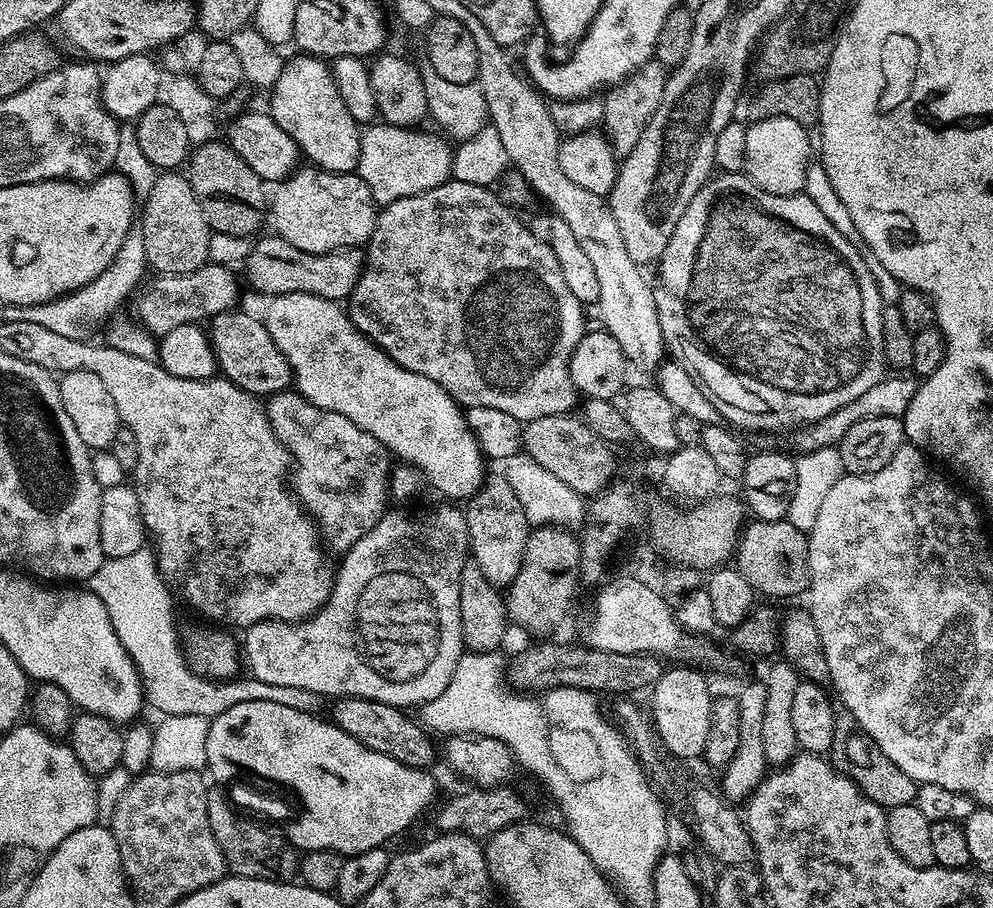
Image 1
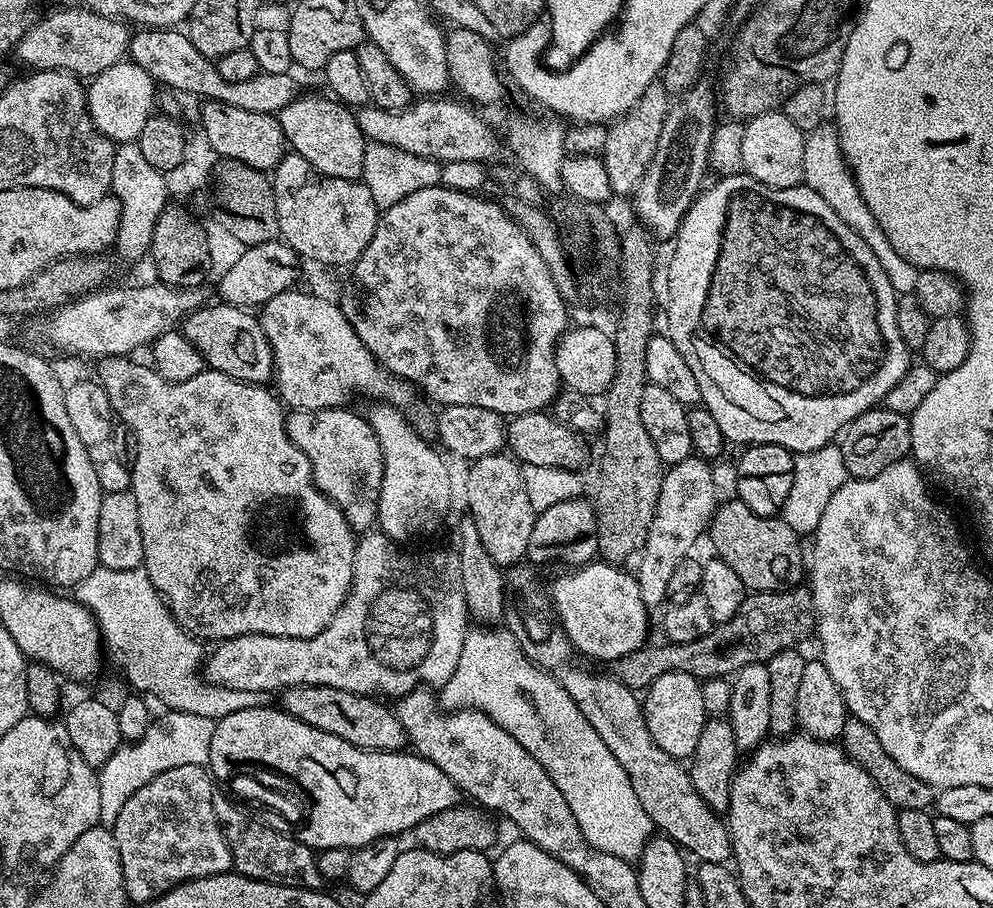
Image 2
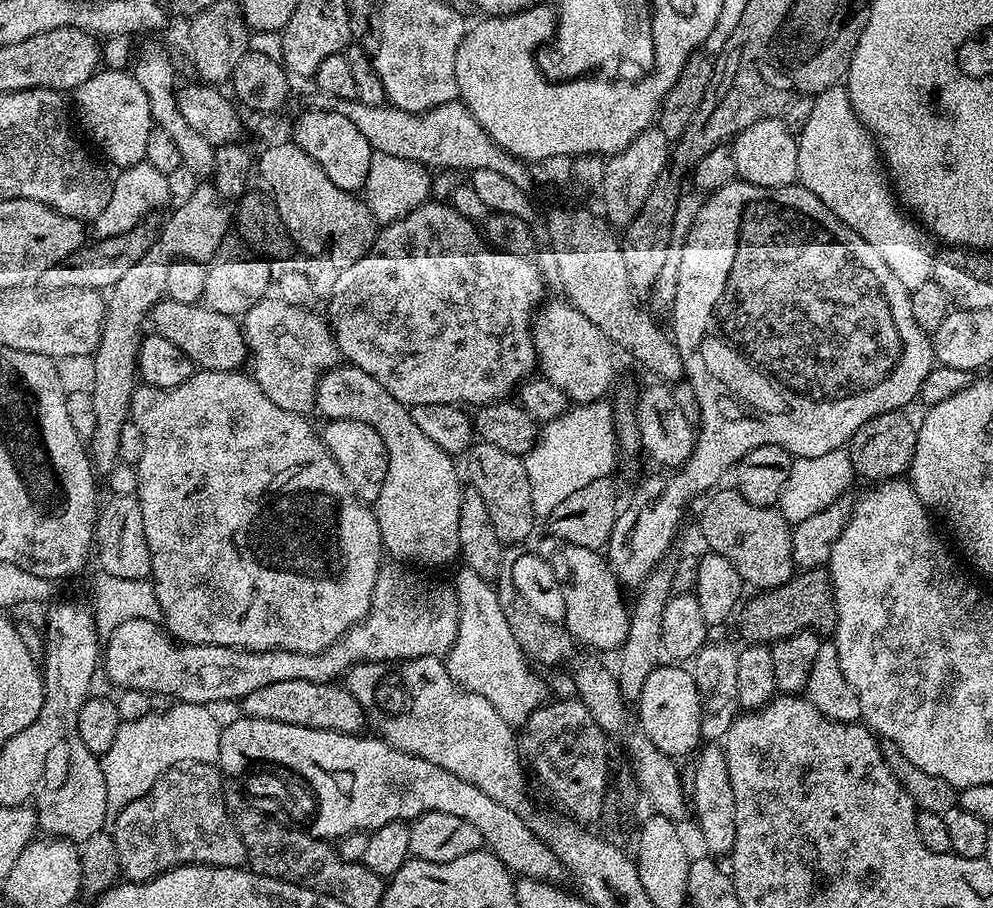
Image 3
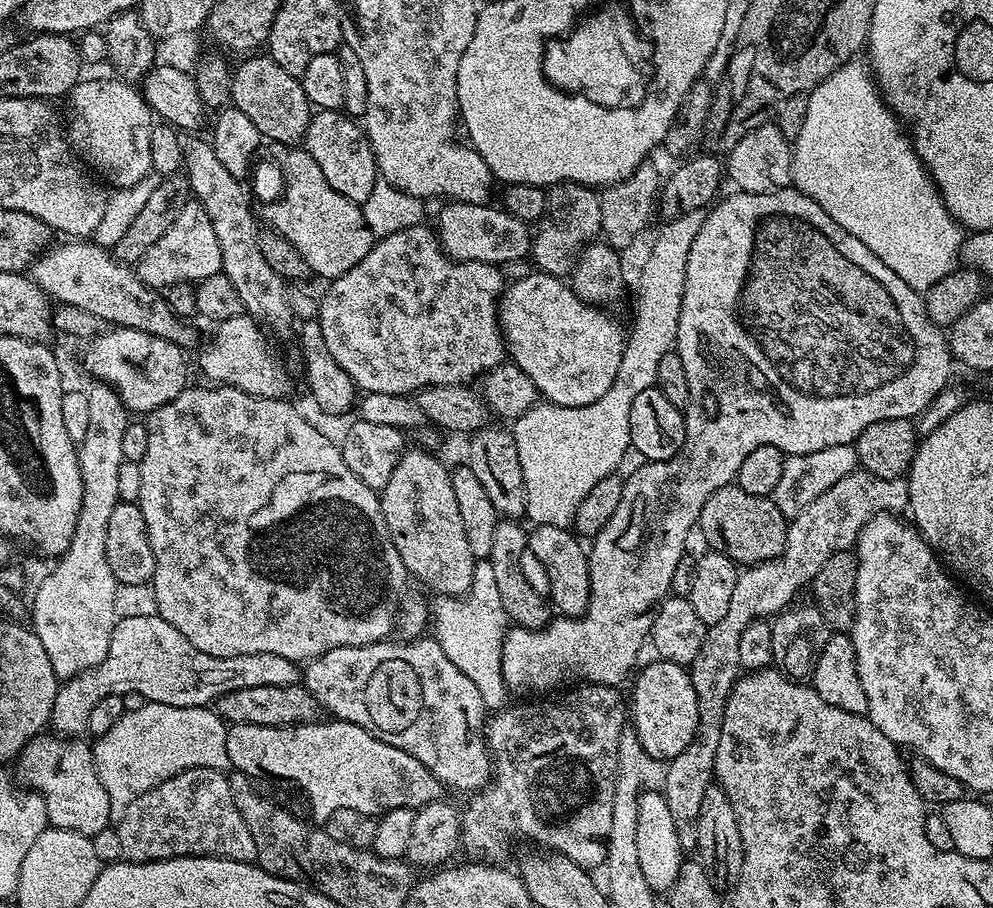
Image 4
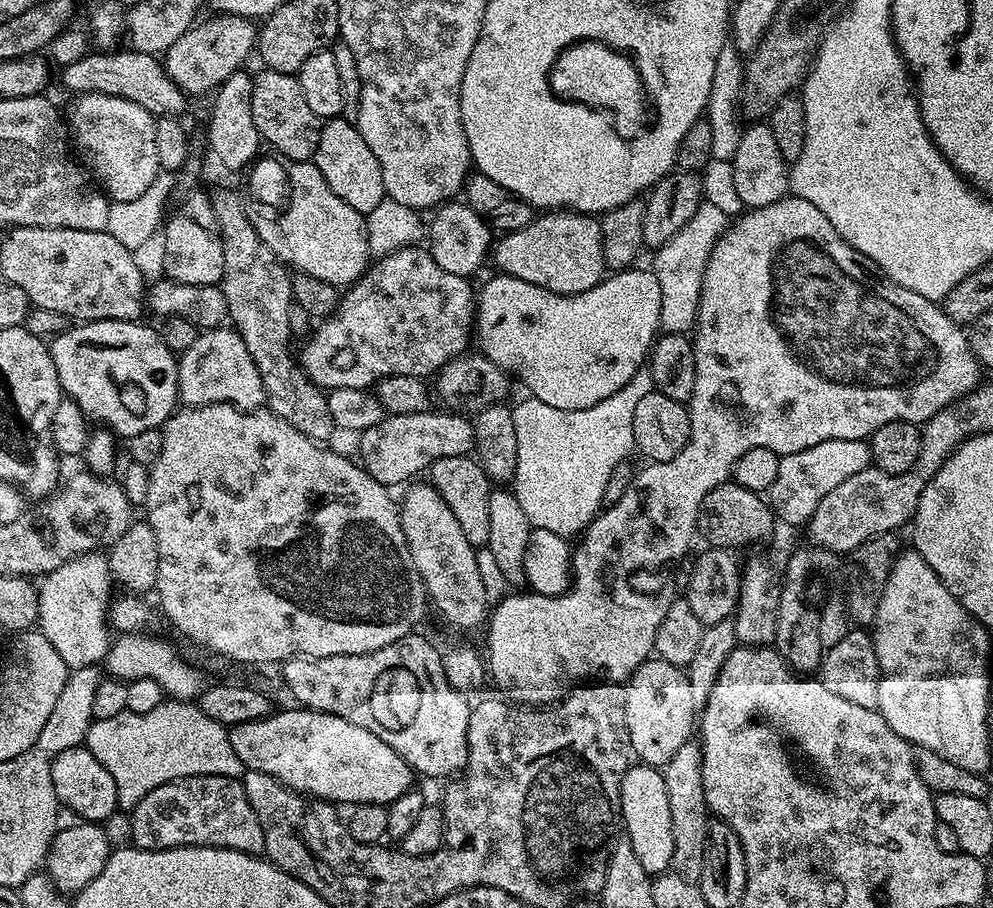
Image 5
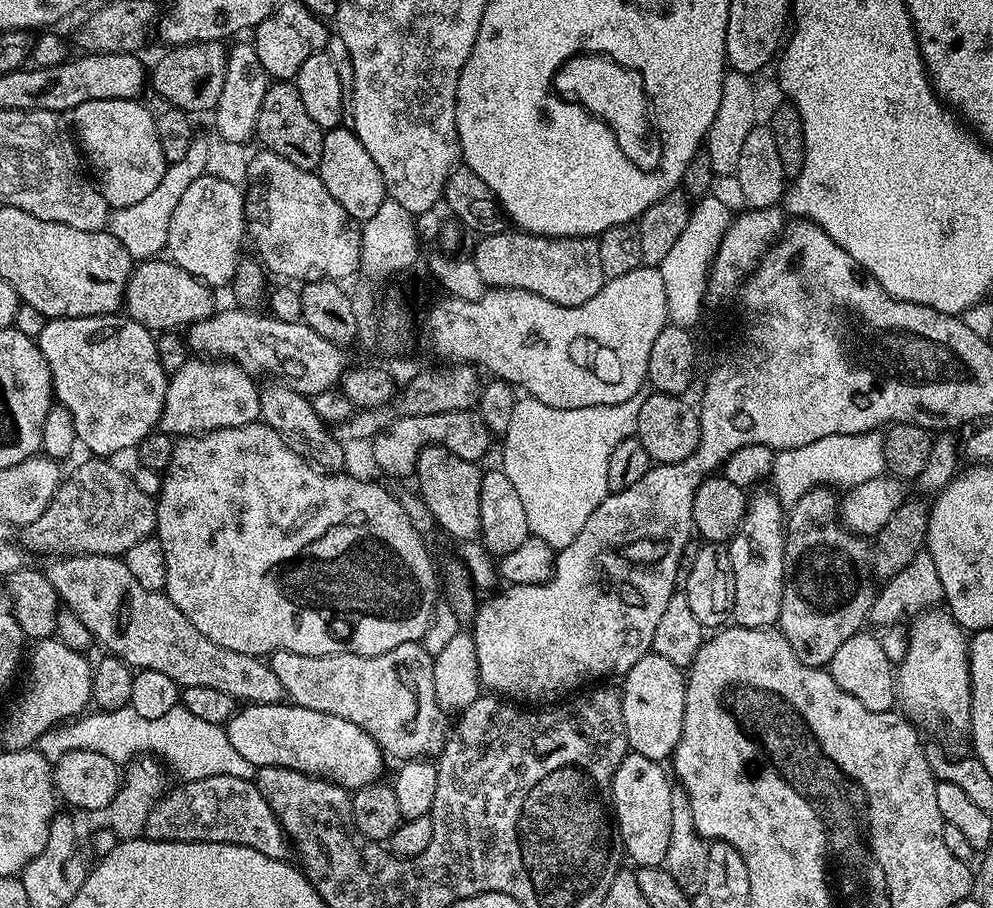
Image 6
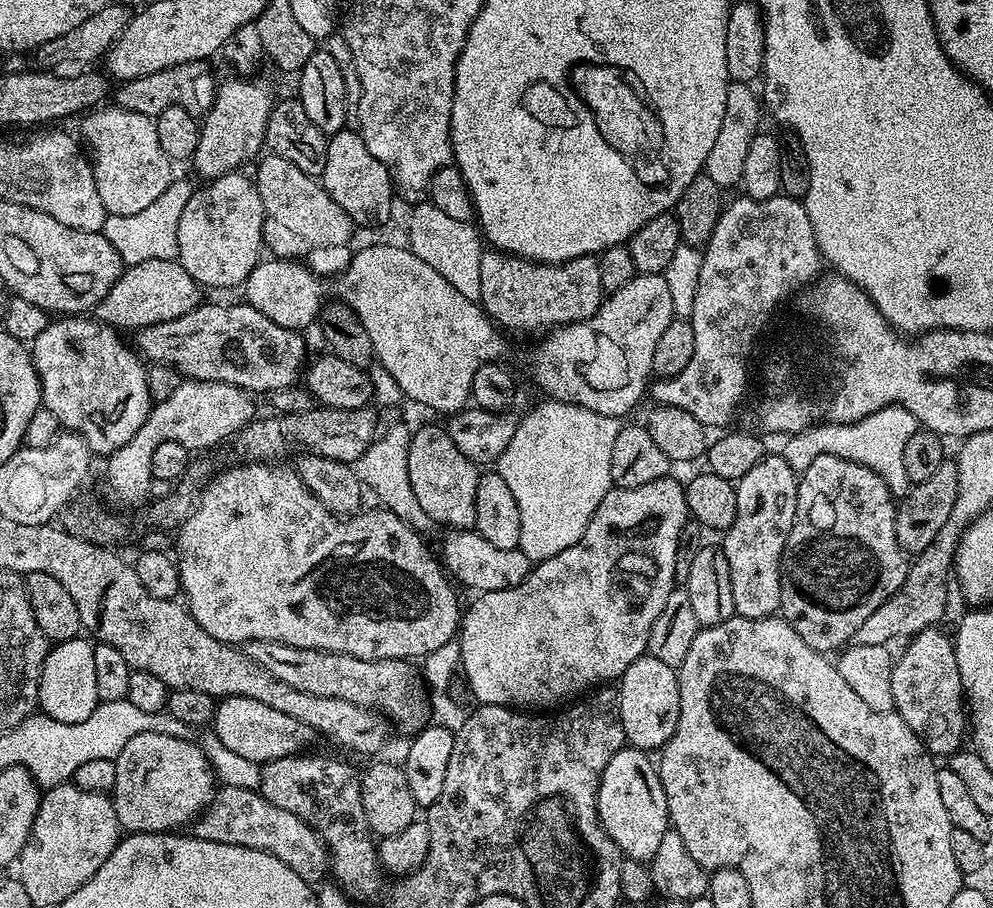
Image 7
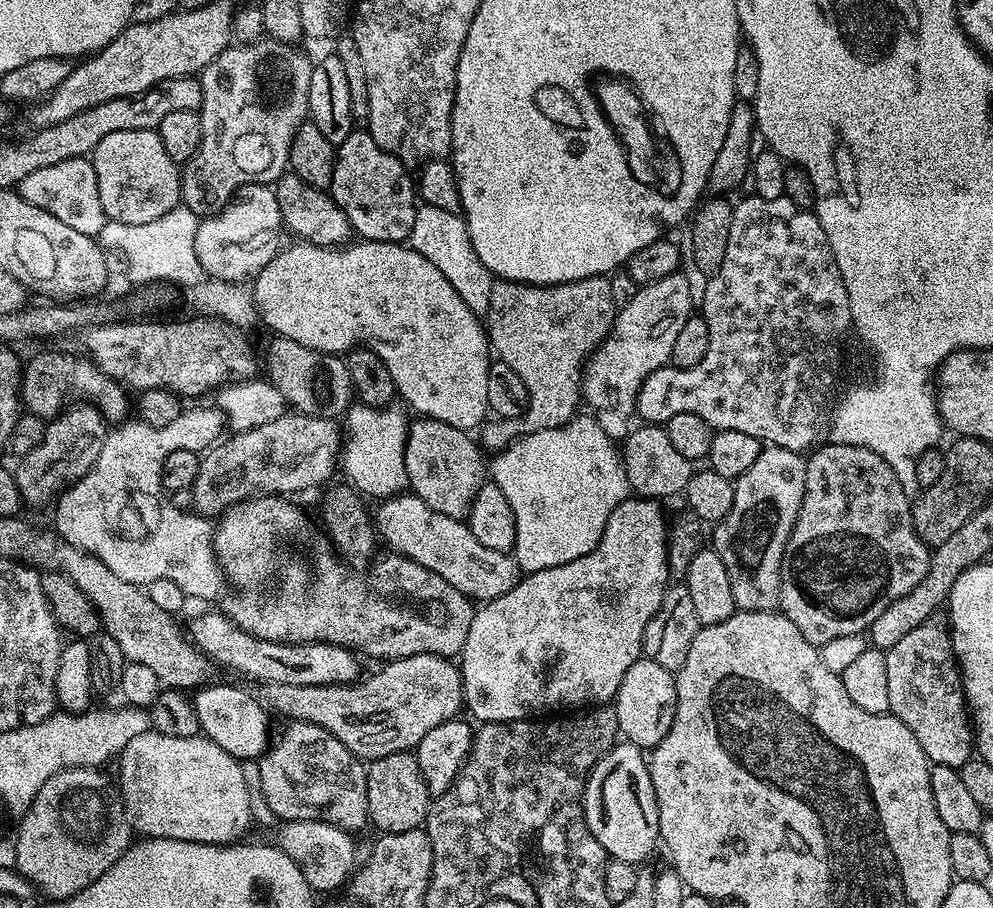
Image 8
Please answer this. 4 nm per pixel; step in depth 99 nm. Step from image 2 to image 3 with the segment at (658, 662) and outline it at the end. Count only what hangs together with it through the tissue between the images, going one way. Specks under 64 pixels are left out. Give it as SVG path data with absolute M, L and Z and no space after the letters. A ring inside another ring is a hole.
M827 567L810 568L793 575L781 588L770 588L756 594L756 597L739 609L740 636L749 644L774 645L782 638L790 638L790 634L813 631L821 638L828 638L836 631L836 603L832 597L832 579L828 576Z

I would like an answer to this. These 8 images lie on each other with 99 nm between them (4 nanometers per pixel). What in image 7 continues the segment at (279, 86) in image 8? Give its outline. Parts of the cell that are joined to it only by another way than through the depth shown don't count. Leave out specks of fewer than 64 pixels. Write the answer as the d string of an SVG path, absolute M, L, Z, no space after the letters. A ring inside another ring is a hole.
M256 78L232 79L236 80L219 81L216 100L200 124L198 146L190 161L191 167L196 167L197 174L208 182L243 169L240 167L247 160L255 161L261 155L266 144L264 136L274 105L271 86L264 80L252 80Z

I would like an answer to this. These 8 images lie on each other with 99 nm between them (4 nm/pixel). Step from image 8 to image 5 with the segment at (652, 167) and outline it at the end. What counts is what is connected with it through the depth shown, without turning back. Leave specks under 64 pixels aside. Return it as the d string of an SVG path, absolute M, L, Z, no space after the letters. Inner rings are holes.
M581 40L562 49L548 72L548 85L561 100L584 104L592 111L609 117L616 133L625 140L636 139L649 123L650 100L639 70L625 53L596 40Z

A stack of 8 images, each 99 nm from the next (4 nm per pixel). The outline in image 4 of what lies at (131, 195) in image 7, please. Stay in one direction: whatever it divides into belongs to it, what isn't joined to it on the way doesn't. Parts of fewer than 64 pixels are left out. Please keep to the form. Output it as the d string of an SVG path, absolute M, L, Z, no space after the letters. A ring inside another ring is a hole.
M84 78L69 90L66 97L66 139L73 153L105 185L112 184L111 187L117 189L134 186L134 182L142 182L142 178L152 172L150 130L154 123L154 113L144 101L143 95L137 89L136 92L132 89L135 87L131 83L119 78L111 79Z

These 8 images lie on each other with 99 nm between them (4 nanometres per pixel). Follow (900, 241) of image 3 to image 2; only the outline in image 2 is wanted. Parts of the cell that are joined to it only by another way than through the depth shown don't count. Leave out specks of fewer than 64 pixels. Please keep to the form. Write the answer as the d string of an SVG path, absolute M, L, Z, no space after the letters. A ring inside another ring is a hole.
M832 134L822 137L821 140L812 139L816 138L808 138L804 142L803 181L807 187L813 188L822 198L826 198L826 202L836 211L838 218L842 218L842 222L849 224L870 245L872 251L886 261L888 272L894 271L895 268L904 267L908 261L893 248L888 237L885 236L883 228L880 227L879 220L865 206L860 188L856 184L855 175L850 171L848 163L844 160L844 155L840 152L839 139Z

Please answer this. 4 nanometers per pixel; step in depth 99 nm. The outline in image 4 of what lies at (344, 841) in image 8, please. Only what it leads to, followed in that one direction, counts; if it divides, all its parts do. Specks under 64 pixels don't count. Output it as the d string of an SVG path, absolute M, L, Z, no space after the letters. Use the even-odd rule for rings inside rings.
M191 768L166 778L142 798L126 806L126 814L115 825L123 859L132 864L169 860L183 856L217 856L234 862L256 864L254 838L234 806L230 782L219 768Z

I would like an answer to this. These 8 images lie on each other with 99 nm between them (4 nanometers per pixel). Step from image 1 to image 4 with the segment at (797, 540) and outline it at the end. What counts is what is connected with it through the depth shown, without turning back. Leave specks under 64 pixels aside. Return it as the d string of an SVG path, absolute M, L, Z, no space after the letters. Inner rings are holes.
M735 482L722 486L706 498L698 521L698 532L704 535L709 549L726 554L737 565L751 566L767 560L779 560L786 546L788 520L767 496L746 494Z

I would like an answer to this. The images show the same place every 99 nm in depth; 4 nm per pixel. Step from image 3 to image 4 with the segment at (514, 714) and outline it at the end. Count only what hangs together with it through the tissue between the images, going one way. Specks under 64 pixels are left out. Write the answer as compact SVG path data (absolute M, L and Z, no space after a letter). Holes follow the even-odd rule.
M476 560L472 584L466 593L460 596L435 595L432 599L428 609L434 639L454 666L478 687L485 707L490 710L502 708L507 703L508 691L502 678L501 650L510 621L502 607L493 567L488 560Z

